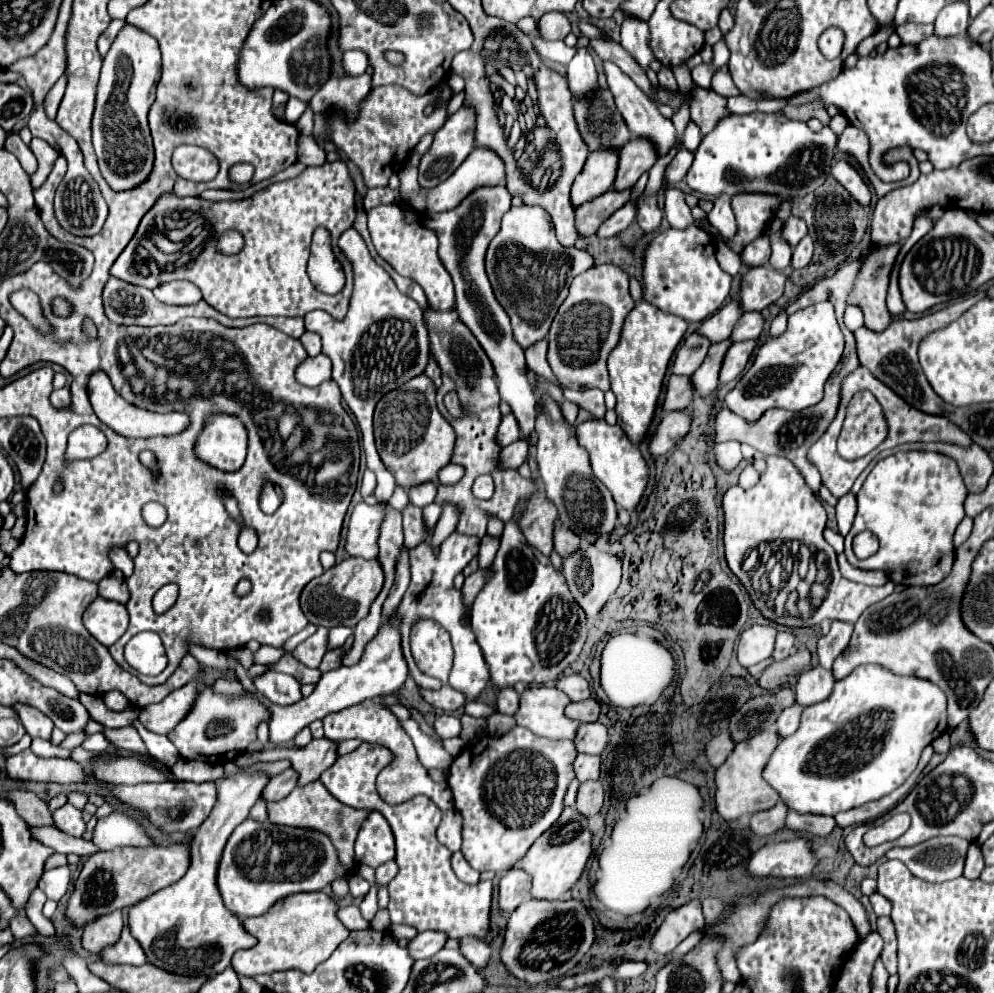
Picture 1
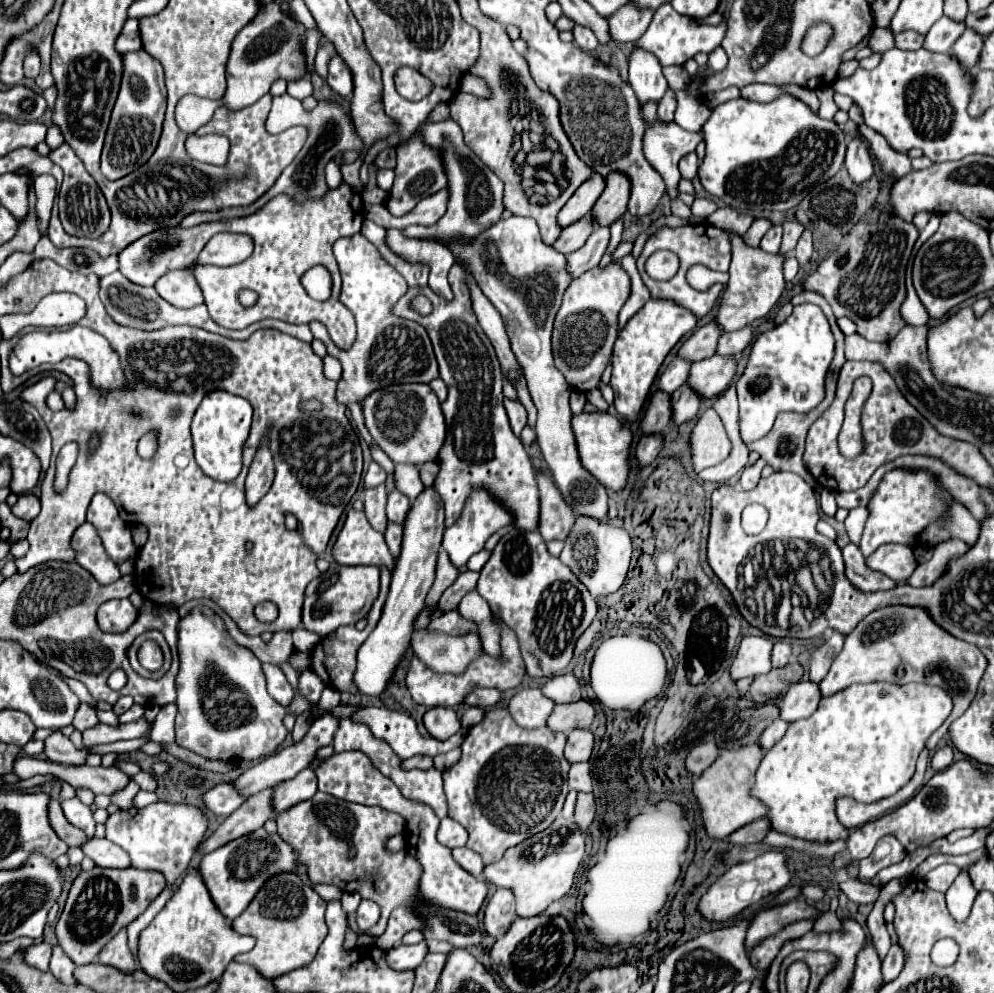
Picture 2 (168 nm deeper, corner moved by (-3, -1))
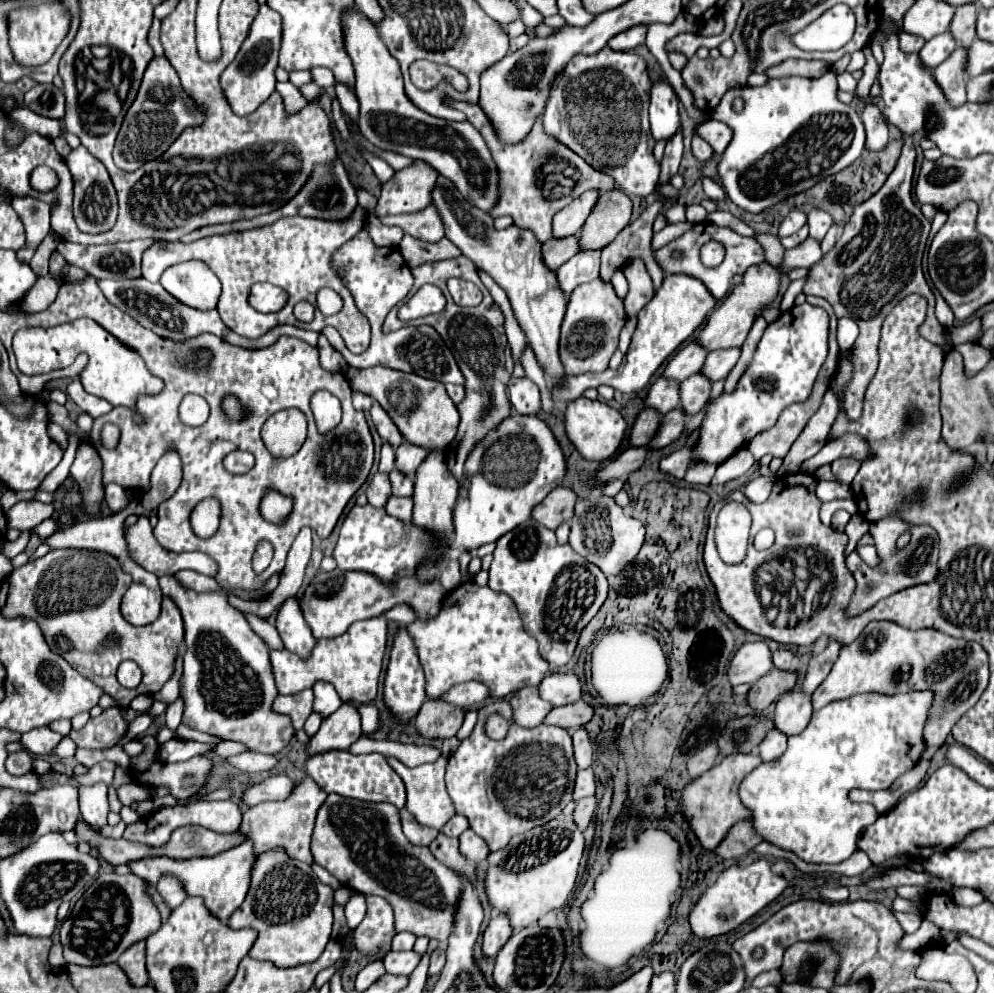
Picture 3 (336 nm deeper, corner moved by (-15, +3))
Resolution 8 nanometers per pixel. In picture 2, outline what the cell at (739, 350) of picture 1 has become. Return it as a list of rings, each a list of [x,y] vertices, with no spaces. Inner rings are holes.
[[[708,357],[704,361],[692,363],[686,385],[704,399],[720,395],[734,377],[736,357]]]

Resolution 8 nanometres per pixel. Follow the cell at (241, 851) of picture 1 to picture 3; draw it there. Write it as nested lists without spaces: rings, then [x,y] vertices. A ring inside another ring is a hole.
[[[244,841],[242,845],[222,851],[214,857],[192,857],[192,859],[144,857],[144,861],[130,861],[128,867],[134,875],[142,877],[150,885],[156,885],[162,873],[178,875],[186,887],[186,893],[204,897],[204,903],[210,909],[210,913],[214,913],[222,923],[226,923],[228,917],[244,903],[250,877],[252,877],[252,865],[256,863],[256,859],[258,859],[258,853],[252,853],[252,841]]]

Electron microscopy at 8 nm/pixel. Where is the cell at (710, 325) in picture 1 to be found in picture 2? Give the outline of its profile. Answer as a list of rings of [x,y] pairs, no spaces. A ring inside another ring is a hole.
[[[710,321],[702,327],[698,327],[678,349],[678,357],[686,359],[690,363],[702,361],[706,357],[712,357],[716,353],[716,341],[720,339],[720,329],[716,329],[716,323]]]

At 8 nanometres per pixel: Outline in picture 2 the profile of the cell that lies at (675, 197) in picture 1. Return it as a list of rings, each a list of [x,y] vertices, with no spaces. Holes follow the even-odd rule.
[[[656,121],[652,127],[646,129],[646,135],[644,135],[646,159],[666,181],[670,199],[676,199],[678,195],[678,181],[680,181],[678,161],[686,153],[695,151],[700,141],[702,141],[700,131],[698,133],[686,131],[676,123],[660,125],[660,121]]]

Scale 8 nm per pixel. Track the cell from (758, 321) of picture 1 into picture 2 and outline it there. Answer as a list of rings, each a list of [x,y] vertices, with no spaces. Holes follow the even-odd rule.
[[[754,327],[748,329],[740,329],[740,333],[722,333],[720,341],[718,341],[718,349],[716,355],[728,357],[728,355],[740,355],[752,341],[752,331]]]

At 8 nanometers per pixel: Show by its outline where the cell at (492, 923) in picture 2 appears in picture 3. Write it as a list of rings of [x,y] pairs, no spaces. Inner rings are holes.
[[[504,913],[494,915],[484,931],[484,943],[482,943],[484,955],[496,957],[496,953],[510,939],[510,935],[512,935],[512,925],[510,925],[508,917],[504,917]]]

